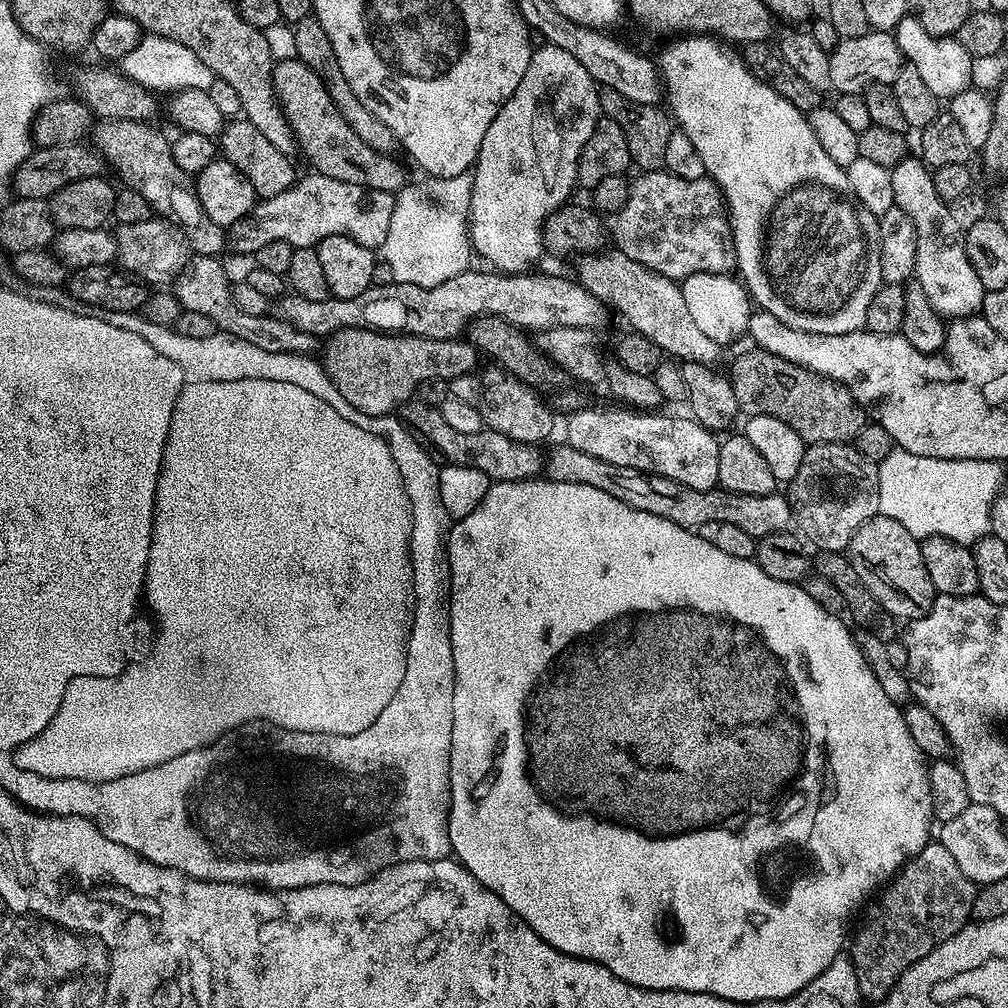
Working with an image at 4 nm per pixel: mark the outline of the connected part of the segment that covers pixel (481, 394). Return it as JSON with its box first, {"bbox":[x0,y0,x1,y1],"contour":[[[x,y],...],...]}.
{"bbox":[450,366,552,446],"contour":[[[498,366],[487,367],[454,378],[450,382],[451,395],[462,398],[462,402],[467,402],[473,410],[478,410],[485,428],[506,434],[506,438],[514,438],[514,442],[540,446],[543,440],[550,439],[552,412],[532,393],[535,391]]]}

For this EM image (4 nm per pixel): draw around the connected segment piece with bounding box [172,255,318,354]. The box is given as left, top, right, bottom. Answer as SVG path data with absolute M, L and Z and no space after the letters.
M193 255L186 267L176 276L172 284L172 291L179 300L182 310L199 312L212 320L214 327L219 332L228 333L243 341L261 347L264 352L302 352L310 354L318 346L317 337L306 334L280 317L269 315L252 315L238 310L232 296L231 283L224 274L221 259L214 256Z

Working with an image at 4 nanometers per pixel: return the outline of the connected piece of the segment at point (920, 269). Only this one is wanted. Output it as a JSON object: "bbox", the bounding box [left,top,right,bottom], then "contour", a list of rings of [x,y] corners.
{"bbox":[890,158,985,318],"contour":[[[905,158],[891,168],[890,183],[894,189],[895,207],[906,210],[906,214],[910,214],[910,219],[914,222],[914,230],[918,234],[918,258],[914,279],[922,286],[922,290],[926,290],[926,298],[930,298],[930,306],[934,306],[934,310],[942,318],[977,315],[984,307],[985,290],[982,282],[978,282],[978,274],[974,274],[974,266],[970,266],[968,261],[962,231],[951,218],[946,201],[938,198],[938,190],[934,190],[934,178],[928,165],[919,158]]]}

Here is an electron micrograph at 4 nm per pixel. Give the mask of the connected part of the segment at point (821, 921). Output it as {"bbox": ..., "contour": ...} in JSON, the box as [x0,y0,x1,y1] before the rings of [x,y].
{"bbox":[448,478,934,1006],"contour":[[[529,478],[529,479],[527,479],[527,480],[502,480],[502,481],[499,481],[499,482],[492,482],[492,483],[489,483],[489,485],[488,485],[488,489],[487,489],[487,490],[486,490],[486,498],[482,498],[482,502],[478,502],[478,510],[474,510],[474,514],[466,514],[466,518],[462,518],[462,519],[461,519],[461,520],[458,520],[458,521],[455,521],[455,523],[453,523],[453,524],[452,524],[452,525],[451,525],[451,527],[449,527],[449,530],[448,530],[448,565],[449,565],[449,566],[450,566],[450,582],[451,582],[451,583],[452,583],[452,589],[451,589],[451,590],[450,590],[450,602],[449,602],[449,603],[448,603],[448,625],[449,625],[449,626],[450,626],[450,646],[451,646],[451,647],[452,647],[452,653],[453,653],[453,654],[454,654],[454,726],[453,726],[453,727],[452,727],[452,741],[451,741],[451,742],[450,742],[450,790],[451,790],[451,791],[452,791],[452,803],[451,803],[451,804],[449,804],[449,806],[448,806],[448,833],[449,833],[449,834],[450,834],[450,846],[451,846],[451,847],[452,847],[452,851],[451,851],[451,855],[452,855],[452,856],[453,856],[453,857],[455,857],[455,859],[456,859],[456,860],[457,860],[457,861],[458,861],[458,862],[459,862],[459,864],[461,864],[461,865],[462,865],[462,866],[463,866],[463,867],[464,867],[464,868],[465,868],[465,869],[466,869],[466,870],[467,870],[467,872],[469,872],[469,873],[470,873],[470,874],[474,874],[474,878],[478,878],[478,882],[482,882],[482,886],[486,886],[486,890],[490,890],[490,891],[491,891],[491,892],[493,892],[493,893],[494,893],[494,894],[498,894],[498,898],[502,898],[502,902],[506,902],[506,906],[510,906],[510,910],[514,910],[514,914],[515,914],[515,915],[516,915],[516,916],[517,916],[517,917],[518,917],[518,918],[522,918],[522,919],[523,919],[523,920],[524,920],[524,923],[525,923],[525,924],[528,924],[528,925],[529,925],[529,926],[530,926],[530,930],[534,930],[534,934],[538,934],[538,938],[542,938],[542,939],[543,939],[543,940],[544,940],[544,941],[545,941],[545,942],[546,942],[546,943],[547,943],[547,944],[549,944],[549,945],[550,945],[550,946],[554,946],[554,947],[555,947],[555,948],[556,948],[556,949],[558,949],[558,951],[560,951],[560,952],[561,952],[561,953],[562,953],[562,954],[570,954],[570,955],[571,955],[571,956],[577,956],[577,957],[578,957],[578,958],[582,958],[582,959],[583,959],[583,960],[589,960],[589,961],[590,961],[590,962],[594,962],[594,963],[595,963],[595,964],[601,964],[601,965],[602,965],[602,966],[606,966],[606,970],[610,970],[610,974],[614,974],[614,975],[615,975],[615,976],[617,976],[617,977],[618,977],[618,978],[622,978],[622,979],[623,979],[623,980],[625,980],[625,981],[626,981],[626,982],[630,982],[630,983],[631,983],[631,984],[633,984],[633,985],[634,985],[634,986],[638,986],[638,987],[639,987],[639,988],[649,988],[649,989],[650,989],[650,990],[674,990],[674,991],[675,991],[675,992],[705,992],[705,993],[706,993],[706,994],[710,994],[710,995],[711,995],[711,996],[717,996],[717,997],[718,997],[718,998],[726,998],[726,999],[727,999],[727,1000],[733,1000],[733,1001],[734,1001],[734,1002],[742,1002],[742,1003],[743,1003],[743,1004],[745,1004],[745,1005],[746,1005],[746,1006],[750,1006],[750,1005],[751,1005],[751,1004],[753,1004],[753,1003],[754,1003],[754,1002],[762,1002],[762,1001],[763,1001],[763,1000],[785,1000],[785,999],[786,999],[786,998],[790,998],[790,997],[791,997],[791,996],[793,996],[793,995],[794,995],[794,994],[798,994],[798,990],[802,990],[802,989],[803,989],[803,988],[804,988],[804,987],[805,987],[805,986],[806,986],[806,985],[808,985],[808,984],[809,984],[809,983],[810,983],[810,982],[814,982],[814,978],[818,978],[818,974],[822,974],[822,970],[826,970],[826,966],[830,966],[830,962],[834,962],[834,958],[835,958],[835,957],[836,957],[836,956],[838,956],[838,955],[841,955],[841,952],[842,952],[842,949],[843,949],[843,948],[840,948],[840,947],[842,947],[842,946],[843,946],[843,944],[844,944],[844,947],[845,947],[845,944],[846,944],[846,936],[845,936],[845,940],[844,940],[844,931],[846,931],[846,930],[847,930],[847,928],[848,928],[848,919],[850,919],[850,918],[851,918],[851,916],[852,916],[852,911],[854,911],[854,910],[855,910],[855,908],[856,908],[856,907],[858,907],[858,906],[859,906],[859,904],[860,904],[860,903],[862,903],[862,902],[863,902],[863,900],[864,900],[864,899],[866,899],[866,898],[867,898],[867,896],[868,896],[868,895],[870,895],[870,894],[871,894],[871,892],[872,892],[872,891],[874,891],[874,890],[875,890],[875,888],[876,888],[876,887],[878,887],[878,888],[877,888],[877,889],[879,889],[879,888],[880,888],[880,887],[881,887],[881,886],[884,886],[884,885],[887,885],[887,884],[888,884],[888,883],[889,883],[889,881],[891,881],[891,880],[892,880],[892,879],[893,879],[893,877],[895,877],[895,875],[896,875],[896,873],[897,873],[897,872],[899,872],[899,871],[900,871],[900,869],[901,869],[901,868],[903,868],[903,866],[904,866],[904,863],[905,863],[905,862],[907,862],[907,861],[908,861],[908,859],[909,859],[909,858],[910,858],[910,857],[911,857],[911,856],[916,856],[916,855],[917,855],[917,854],[919,854],[919,852],[921,852],[921,851],[922,851],[922,850],[923,850],[923,849],[924,849],[924,847],[926,847],[926,845],[928,845],[928,843],[929,843],[929,842],[930,842],[930,837],[931,837],[931,836],[928,836],[928,835],[930,835],[930,834],[931,834],[931,832],[932,832],[932,835],[933,835],[933,832],[934,832],[934,817],[933,817],[933,814],[932,814],[932,783],[930,783],[930,782],[929,782],[929,781],[928,781],[928,769],[929,769],[929,765],[928,765],[928,764],[927,764],[927,763],[926,763],[926,757],[925,757],[925,755],[924,755],[924,753],[923,753],[923,752],[921,752],[921,751],[920,751],[920,748],[919,748],[919,746],[918,746],[918,745],[916,745],[916,740],[915,740],[915,738],[914,738],[914,737],[913,737],[913,736],[912,736],[912,734],[911,734],[911,732],[910,732],[910,730],[909,730],[909,729],[908,729],[908,726],[907,726],[907,724],[906,724],[906,722],[905,722],[905,721],[904,721],[904,714],[903,714],[903,711],[902,711],[902,708],[901,708],[901,705],[900,705],[900,704],[899,704],[899,703],[897,703],[897,701],[895,701],[895,700],[893,700],[893,699],[892,699],[892,698],[890,698],[890,697],[887,697],[887,696],[886,696],[886,693],[885,693],[885,691],[884,691],[884,690],[882,690],[882,686],[880,686],[880,685],[879,685],[879,680],[878,680],[878,678],[876,678],[876,677],[875,677],[875,674],[874,674],[874,670],[872,670],[872,669],[871,669],[871,666],[870,666],[870,665],[869,665],[869,664],[868,664],[868,662],[867,662],[867,659],[866,659],[866,658],[865,658],[865,656],[864,656],[864,652],[863,652],[863,651],[862,651],[862,649],[860,649],[860,647],[859,647],[859,645],[858,645],[858,644],[857,644],[857,643],[856,643],[856,637],[855,637],[855,635],[854,635],[854,632],[853,632],[853,629],[852,629],[852,628],[851,628],[851,627],[849,627],[849,625],[848,625],[848,624],[847,624],[847,623],[845,623],[845,624],[846,624],[846,625],[844,625],[844,624],[843,624],[843,622],[842,622],[842,621],[840,621],[840,620],[839,620],[839,619],[841,619],[841,617],[840,617],[840,616],[839,616],[839,615],[837,615],[837,613],[834,613],[834,612],[830,612],[830,611],[828,611],[828,610],[827,610],[827,609],[825,609],[825,608],[824,608],[824,607],[823,607],[823,605],[821,605],[821,604],[820,604],[820,602],[819,602],[819,599],[817,599],[817,597],[816,597],[816,596],[815,596],[815,595],[813,595],[813,593],[812,593],[812,596],[811,596],[811,594],[810,594],[810,593],[808,593],[808,592],[807,592],[807,590],[806,590],[806,589],[804,589],[804,588],[800,588],[800,587],[804,587],[804,586],[801,586],[801,585],[800,585],[800,584],[799,584],[799,583],[794,583],[794,584],[791,584],[791,583],[790,583],[790,582],[782,582],[782,581],[781,581],[781,580],[779,580],[779,579],[778,579],[778,578],[770,578],[770,574],[766,574],[766,570],[762,570],[762,569],[761,569],[761,568],[759,568],[759,567],[758,567],[758,566],[757,566],[757,565],[756,565],[756,561],[755,561],[755,559],[750,559],[750,560],[747,560],[747,559],[746,559],[746,558],[730,558],[730,554],[726,554],[726,553],[725,553],[725,552],[723,552],[723,550],[717,550],[717,549],[716,549],[716,548],[715,548],[715,547],[714,547],[714,546],[710,546],[710,542],[706,542],[706,541],[705,541],[705,540],[704,540],[704,539],[702,539],[702,537],[701,537],[701,536],[700,536],[700,535],[699,535],[699,534],[697,534],[697,533],[696,533],[696,532],[695,532],[695,531],[693,531],[693,529],[690,529],[690,528],[683,528],[683,527],[682,527],[682,526],[678,526],[678,525],[677,525],[677,524],[675,524],[675,523],[674,523],[674,522],[670,522],[670,521],[669,521],[669,520],[667,520],[667,519],[666,519],[666,518],[658,518],[658,514],[646,514],[646,510],[634,510],[634,506],[626,506],[626,502],[618,502],[618,498],[610,498],[610,494],[606,494],[606,493],[604,493],[604,492],[603,492],[603,491],[602,491],[602,490],[594,490],[594,486],[578,486],[578,485],[577,485],[577,484],[567,484],[567,483],[566,483],[566,482],[554,482],[554,481],[553,481],[553,480],[550,480],[550,479],[547,479],[547,478]]]}

